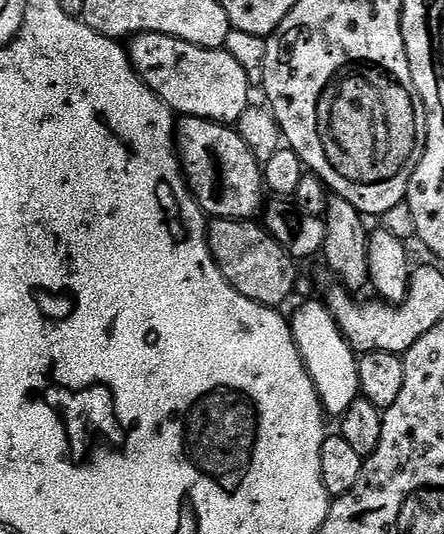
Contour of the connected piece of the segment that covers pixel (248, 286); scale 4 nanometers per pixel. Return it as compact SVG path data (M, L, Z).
M216 218L208 225L207 243L225 280L229 280L229 284L233 284L241 296L272 308L282 307L282 302L293 298L296 293L296 259L285 252L277 240L273 240L266 226L255 220Z

